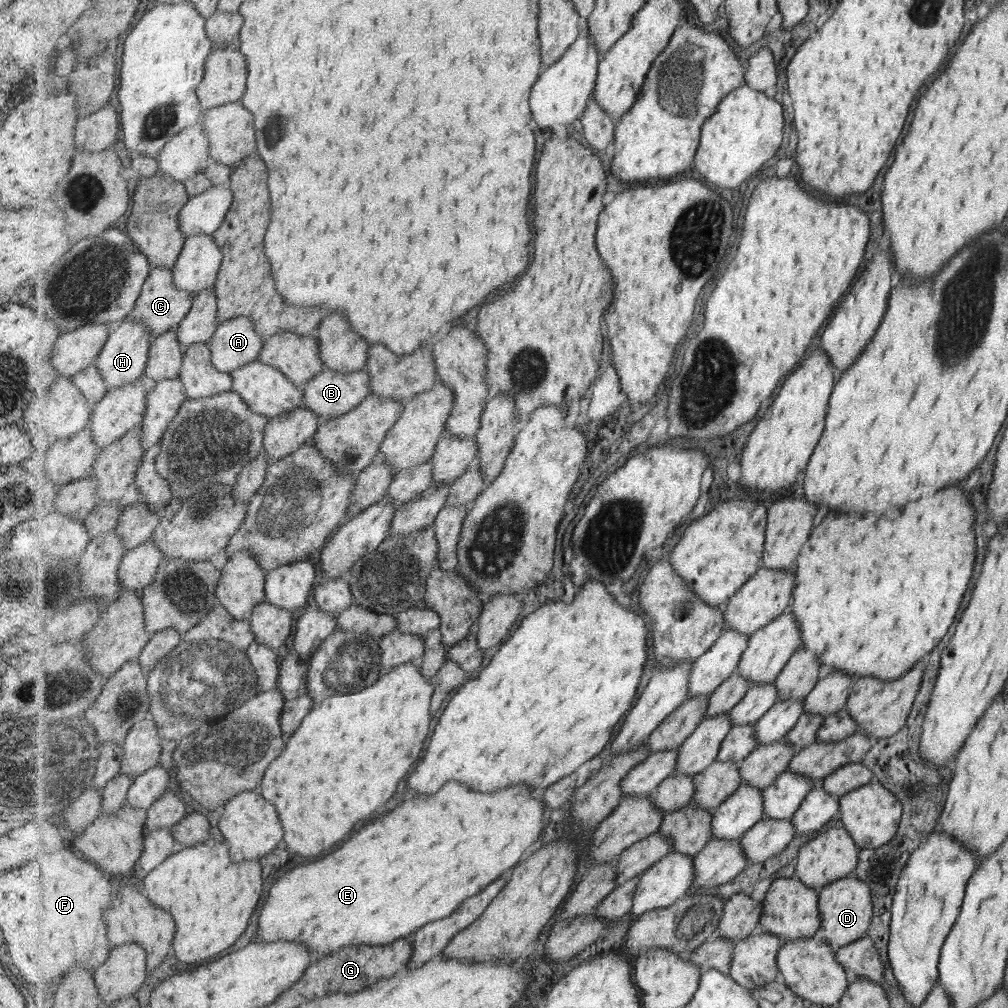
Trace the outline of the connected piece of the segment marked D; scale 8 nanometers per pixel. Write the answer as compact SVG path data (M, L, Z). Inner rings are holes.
M853 875L831 883L820 890L819 912L822 912L824 939L837 953L840 948L857 942L867 934L873 920L871 887Z

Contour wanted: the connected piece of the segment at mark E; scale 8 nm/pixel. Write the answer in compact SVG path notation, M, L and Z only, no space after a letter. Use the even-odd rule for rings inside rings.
M449 782L447 786L443 786L443 790L439 790L439 794L435 794L431 798L415 798L413 802L401 804L391 814L387 814L383 820L379 820L379 822L363 828L355 838L351 838L349 842L345 842L339 850L331 852L323 860L317 860L313 864L299 866L299 868L291 870L291 874L285 874L279 882L275 882L273 888L269 890L269 898L267 898L265 908L261 910L261 916L259 916L257 940L261 940L261 942L301 940L301 942L307 944L312 954L315 954L318 958L323 958L332 952L338 953L346 946L361 946L363 944L367 946L387 945L393 944L400 938L412 937L414 933L427 926L430 922L447 918L455 910L459 909L459 906L467 901L467 898L482 894L503 873L514 869L537 846L547 825L547 823L543 822L545 822L545 804L542 801L541 794L533 790L533 788L513 786L513 788L507 788L507 790L499 790L495 794L481 794L481 792L469 790L467 786L463 786L459 782Z

